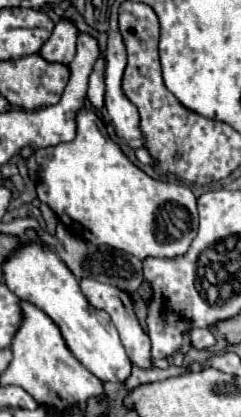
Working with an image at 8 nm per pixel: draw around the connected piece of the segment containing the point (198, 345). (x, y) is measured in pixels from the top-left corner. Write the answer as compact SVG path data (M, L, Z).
M192 329L190 343L194 345L194 349L208 349L216 343L216 337L212 335L210 329Z

